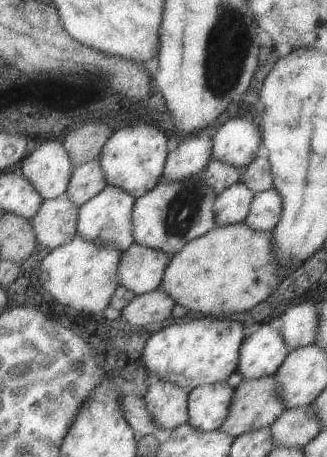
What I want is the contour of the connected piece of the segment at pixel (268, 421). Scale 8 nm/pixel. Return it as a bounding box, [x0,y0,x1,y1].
[218,376,287,439]

